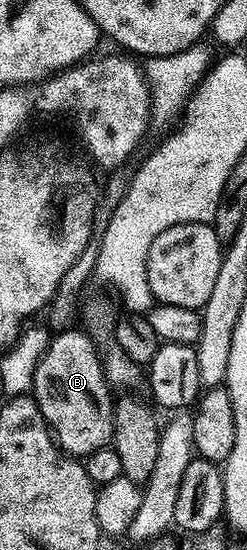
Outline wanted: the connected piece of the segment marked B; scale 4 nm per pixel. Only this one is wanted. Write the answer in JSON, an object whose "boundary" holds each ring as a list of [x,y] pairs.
{"boundary":[[[74,327],[65,332],[58,332],[50,340],[47,351],[35,371],[31,395],[37,400],[39,411],[62,453],[74,458],[83,459],[91,451],[99,451],[113,439],[113,407],[111,386],[105,379],[105,367],[101,363],[98,346],[92,337],[80,328]]]}

